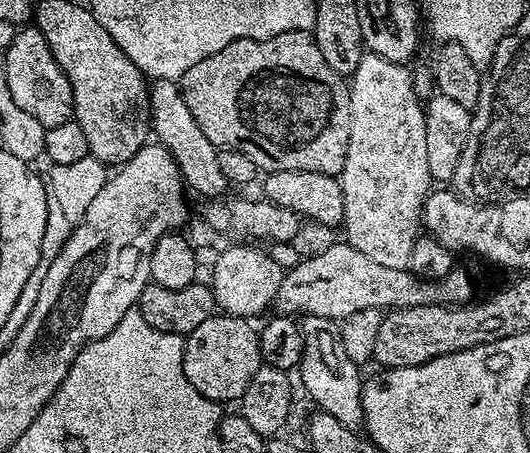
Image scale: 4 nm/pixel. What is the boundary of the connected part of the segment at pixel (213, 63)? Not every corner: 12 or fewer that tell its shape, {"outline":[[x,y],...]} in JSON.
{"outline":[[307,31],[179,81],[219,149],[340,176],[349,83]]}

